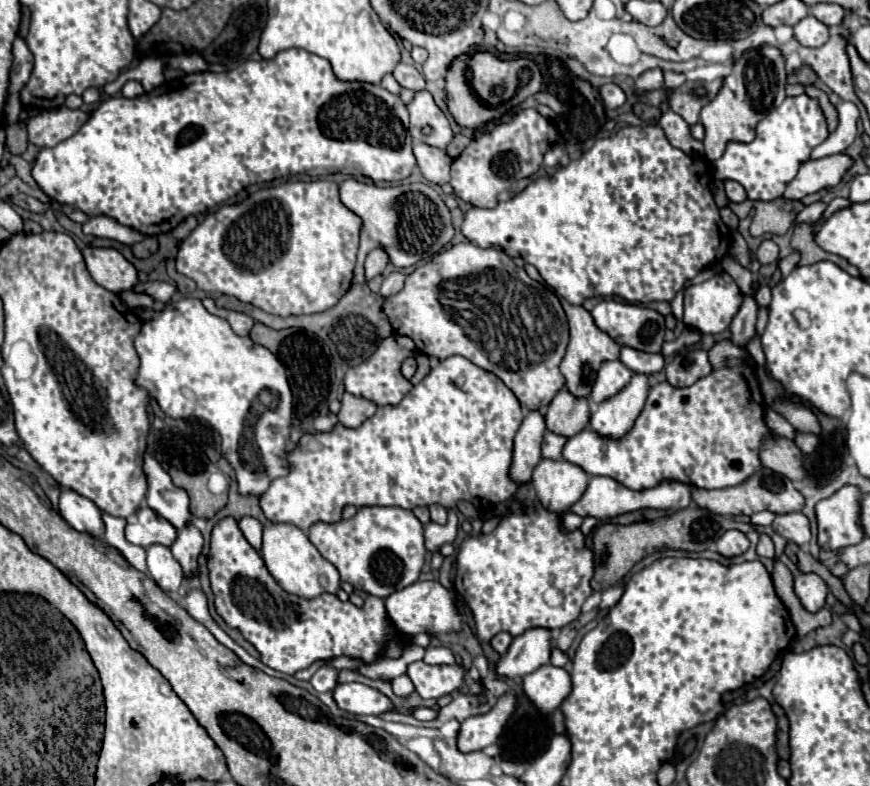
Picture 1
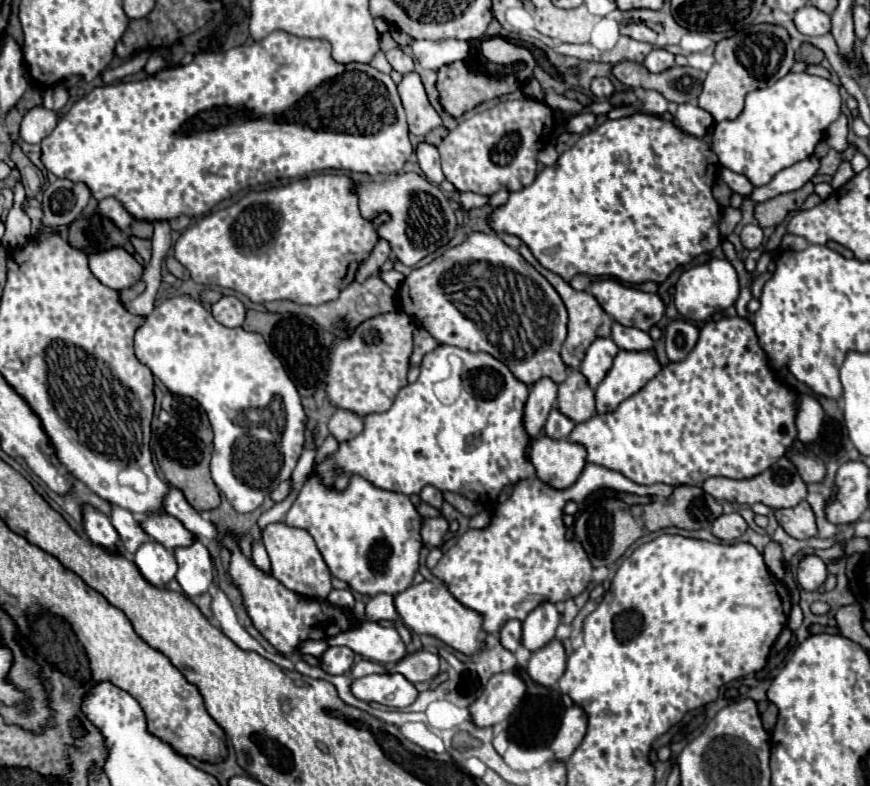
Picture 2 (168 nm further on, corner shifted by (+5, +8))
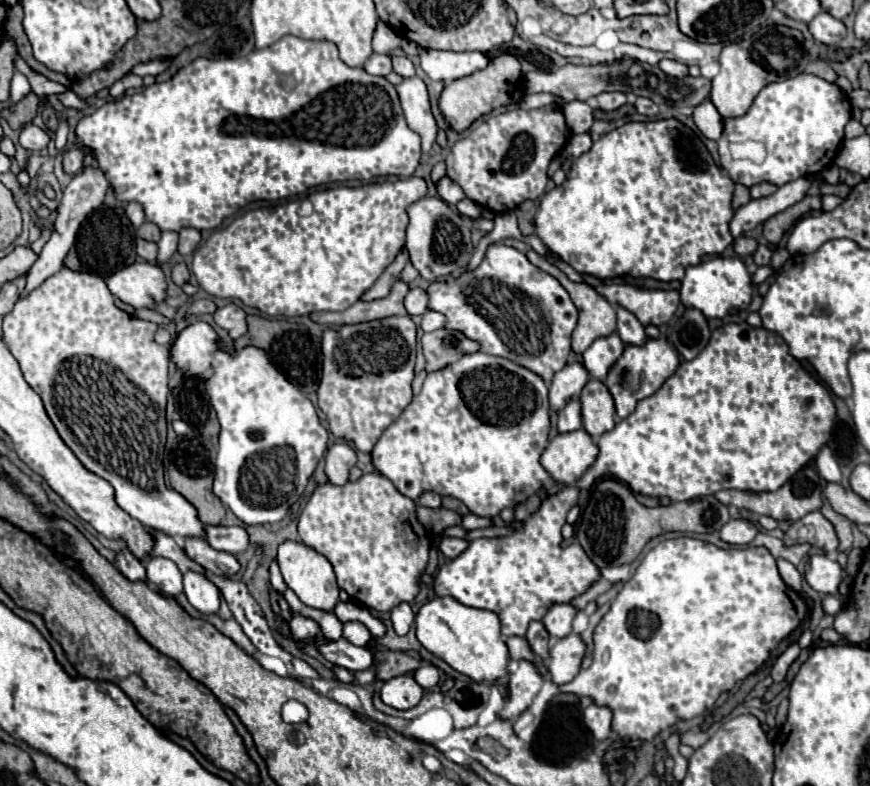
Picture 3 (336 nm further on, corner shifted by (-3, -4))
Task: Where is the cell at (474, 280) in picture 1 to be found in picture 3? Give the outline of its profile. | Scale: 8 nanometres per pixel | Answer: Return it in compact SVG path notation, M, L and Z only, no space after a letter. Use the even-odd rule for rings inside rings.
M490 245L484 261L478 269L470 273L462 273L458 279L448 279L440 283L432 283L428 287L428 307L446 315L446 329L462 331L466 337L478 341L484 353L506 357L518 361L518 365L526 365L530 371L538 373L546 383L550 383L552 375L562 369L570 355L570 335L578 321L578 309L574 307L568 291L560 285L560 281L536 265L532 265L524 253L508 245Z

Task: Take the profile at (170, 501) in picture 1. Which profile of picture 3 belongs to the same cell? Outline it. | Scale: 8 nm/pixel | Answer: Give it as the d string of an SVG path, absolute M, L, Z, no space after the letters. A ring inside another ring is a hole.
M208 525L206 541L218 551L226 551L234 555L244 553L250 545L250 537L244 527L224 527L224 525L216 525L216 527Z

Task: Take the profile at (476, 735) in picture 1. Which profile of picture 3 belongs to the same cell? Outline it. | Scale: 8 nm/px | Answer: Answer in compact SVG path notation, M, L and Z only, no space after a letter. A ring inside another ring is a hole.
M520 659L516 673L510 675L508 681L510 699L506 699L500 717L516 719L522 711L526 711L532 705L532 699L540 691L540 687L542 687L542 675L538 673L536 665L532 661Z

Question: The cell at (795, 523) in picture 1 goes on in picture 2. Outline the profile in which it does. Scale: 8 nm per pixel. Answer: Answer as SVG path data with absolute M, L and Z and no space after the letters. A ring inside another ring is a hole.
M802 501L796 507L790 507L790 509L778 509L774 513L776 513L778 525L794 539L810 539L816 535L814 513L812 513L810 505L806 505L806 501Z

